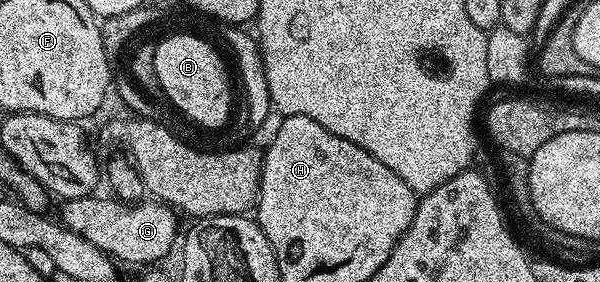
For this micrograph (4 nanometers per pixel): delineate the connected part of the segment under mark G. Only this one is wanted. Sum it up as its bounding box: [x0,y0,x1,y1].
[58,194,178,266]

